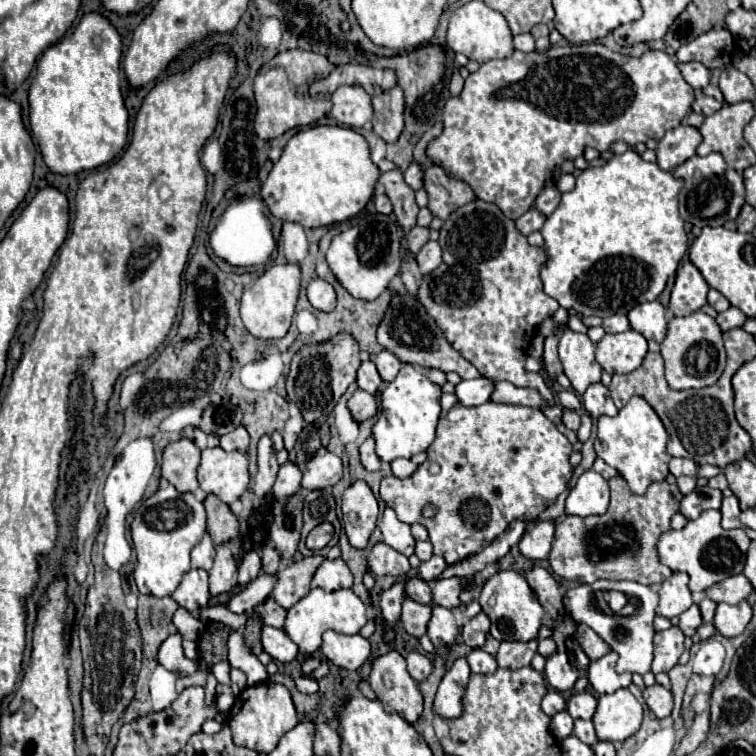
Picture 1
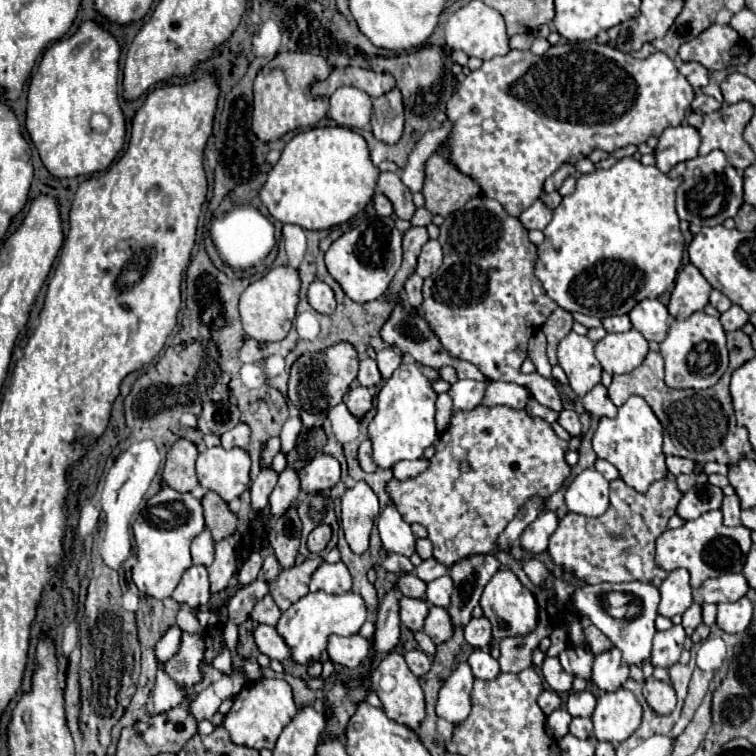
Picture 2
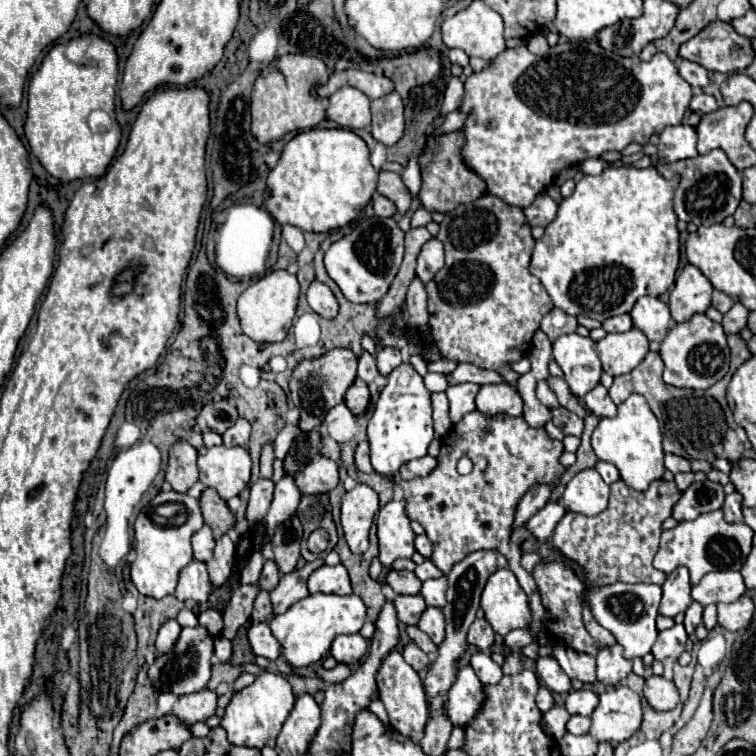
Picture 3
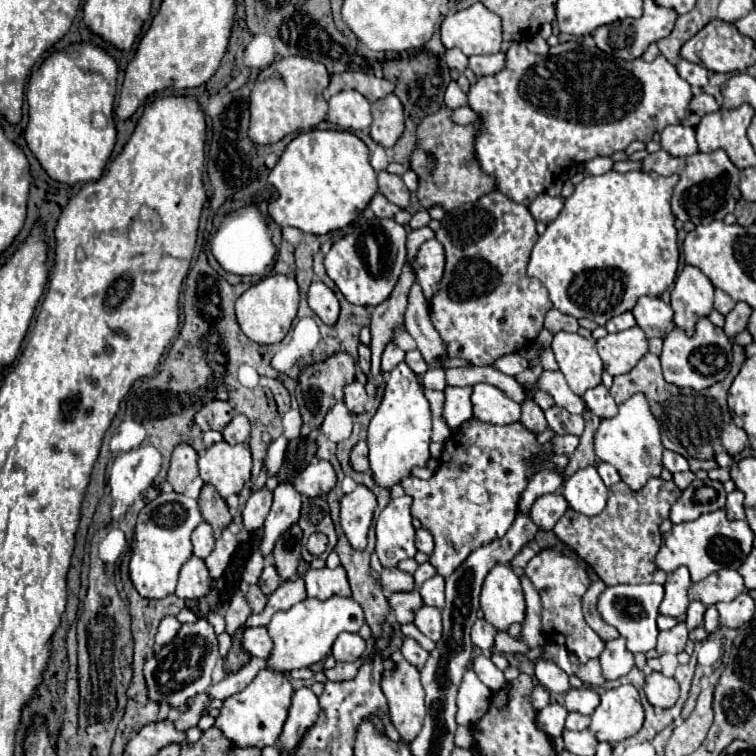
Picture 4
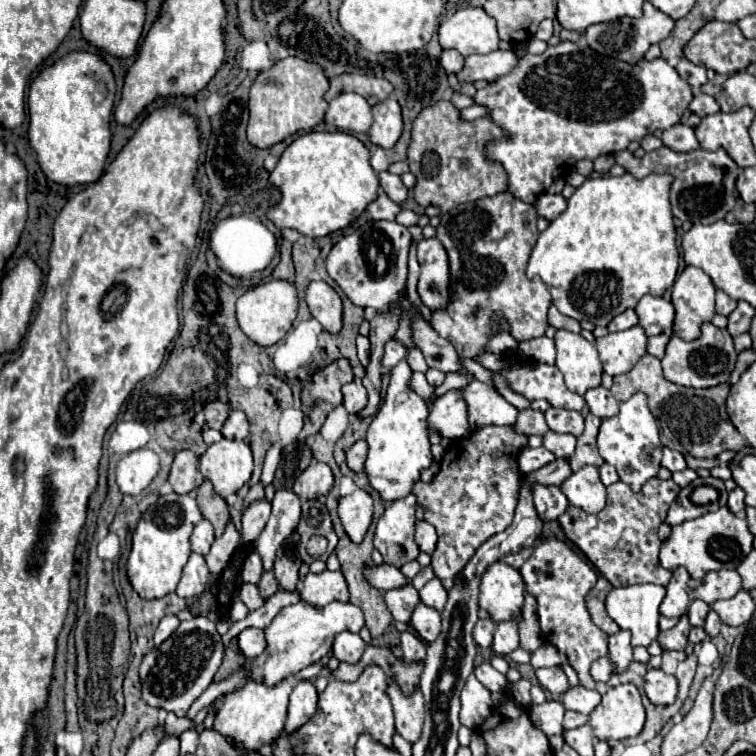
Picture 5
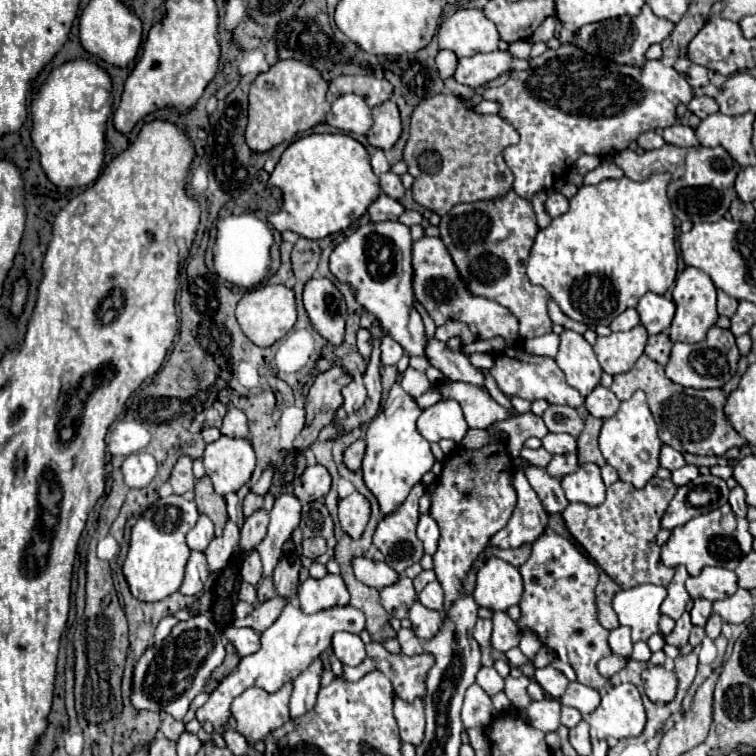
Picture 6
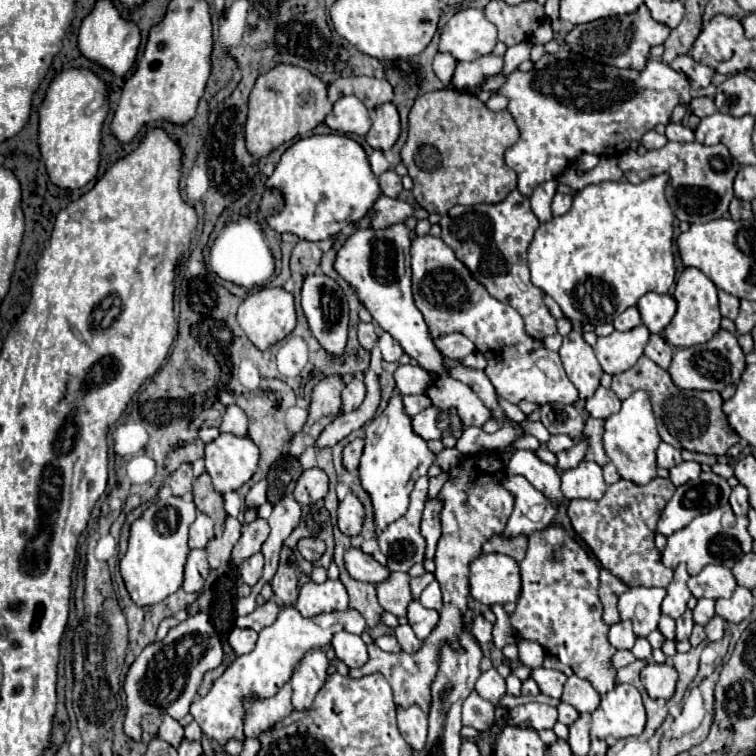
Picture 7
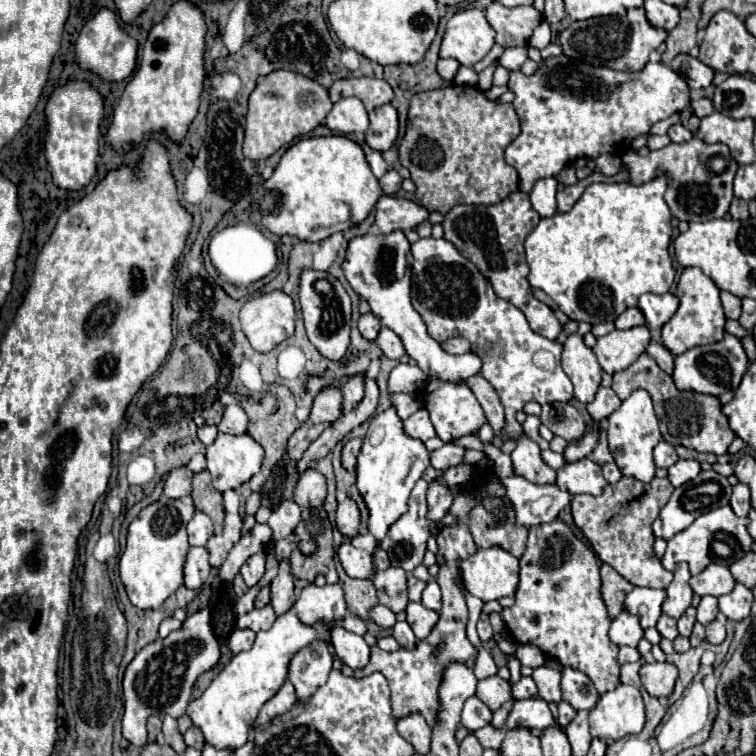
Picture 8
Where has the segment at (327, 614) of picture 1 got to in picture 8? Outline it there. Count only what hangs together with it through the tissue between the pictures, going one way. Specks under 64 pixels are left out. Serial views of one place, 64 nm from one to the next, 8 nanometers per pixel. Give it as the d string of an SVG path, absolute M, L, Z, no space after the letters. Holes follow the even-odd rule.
M288 610L282 616L276 618L270 630L262 630L256 636L254 646L248 652L236 654L228 666L212 680L212 684L204 690L204 694L198 700L192 700L188 704L188 716L192 722L202 730L206 742L214 748L240 748L248 740L250 726L264 702L268 702L284 684L288 678L288 664L300 648L322 640L330 640L330 630L334 626L346 628L348 632L354 632L358 636L366 634L366 622L354 614L344 616L344 620L334 620L328 624L304 624L300 618Z

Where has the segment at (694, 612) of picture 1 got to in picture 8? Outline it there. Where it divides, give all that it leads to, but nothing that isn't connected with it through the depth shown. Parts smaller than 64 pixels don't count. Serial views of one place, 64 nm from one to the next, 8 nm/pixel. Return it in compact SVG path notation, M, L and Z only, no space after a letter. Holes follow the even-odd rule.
M704 596L696 608L696 620L700 624L710 624L718 614L718 600L714 596Z

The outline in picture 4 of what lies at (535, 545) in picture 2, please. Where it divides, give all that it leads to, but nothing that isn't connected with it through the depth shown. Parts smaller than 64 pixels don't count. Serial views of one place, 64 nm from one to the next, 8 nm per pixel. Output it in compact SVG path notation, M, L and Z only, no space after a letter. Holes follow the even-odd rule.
M554 492L554 494L546 494L542 498L538 498L532 506L530 518L532 522L540 528L540 530L552 530L554 524L564 516L568 508L568 502L562 498L562 494Z

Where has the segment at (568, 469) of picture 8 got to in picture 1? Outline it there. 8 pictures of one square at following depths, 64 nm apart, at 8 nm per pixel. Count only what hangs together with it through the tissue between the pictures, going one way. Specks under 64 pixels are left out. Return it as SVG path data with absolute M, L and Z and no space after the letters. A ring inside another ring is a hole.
M586 470L566 498L566 514L592 516L608 508L608 482L594 470Z

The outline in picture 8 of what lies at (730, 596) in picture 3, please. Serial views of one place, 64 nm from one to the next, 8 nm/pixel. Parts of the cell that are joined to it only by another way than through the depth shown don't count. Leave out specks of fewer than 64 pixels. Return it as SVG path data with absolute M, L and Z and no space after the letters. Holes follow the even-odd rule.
M710 564L706 570L702 570L698 576L690 578L690 588L698 596L722 596L732 592L734 588L734 578L728 570L728 566L722 564Z

